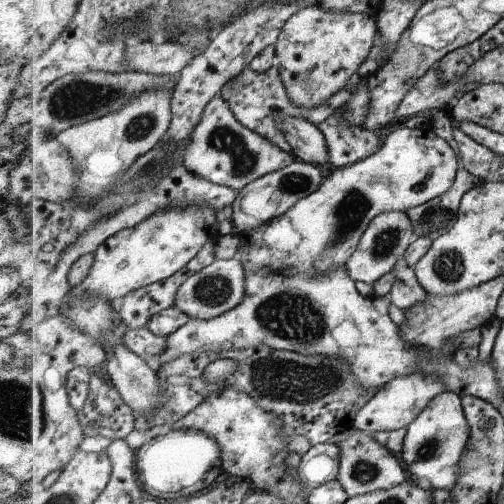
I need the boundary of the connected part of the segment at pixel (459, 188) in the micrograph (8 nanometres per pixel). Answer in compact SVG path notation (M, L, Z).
M463 165L457 176L457 184L449 192L410 209L407 214L413 222L415 237L437 239L449 232L457 218L461 199L477 183L477 177Z

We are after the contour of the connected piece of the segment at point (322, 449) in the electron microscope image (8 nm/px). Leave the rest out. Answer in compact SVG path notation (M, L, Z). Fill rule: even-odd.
M316 444L302 456L301 480L313 489L335 480L340 473L341 448L335 444Z

